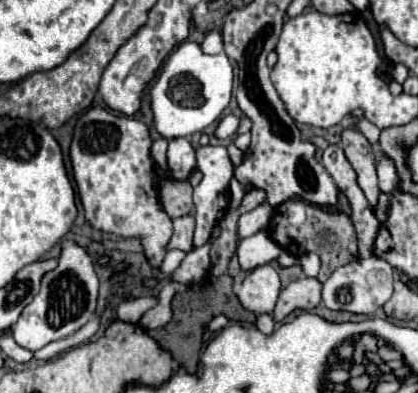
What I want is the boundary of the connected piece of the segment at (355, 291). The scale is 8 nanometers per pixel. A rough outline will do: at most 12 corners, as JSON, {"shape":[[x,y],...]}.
{"shape":[[359,258],[323,284],[329,310],[375,314],[393,294],[393,268]]}

